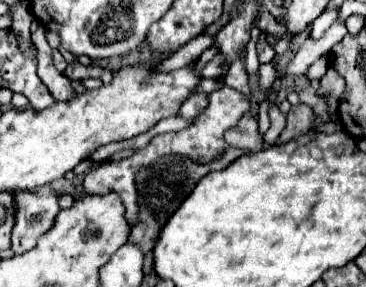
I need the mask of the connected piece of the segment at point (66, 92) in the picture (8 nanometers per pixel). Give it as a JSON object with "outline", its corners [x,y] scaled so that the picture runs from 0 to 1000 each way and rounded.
{"outline":[[[93,66],[87,143],[98,150],[98,171],[104,171],[104,268],[131,303],[131,317],[148,331],[153,352],[186,352],[208,338],[208,317],[197,310],[191,275],[175,254],[153,247],[153,233],[142,226],[142,164],[131,157],[120,108],[126,101]]]}

